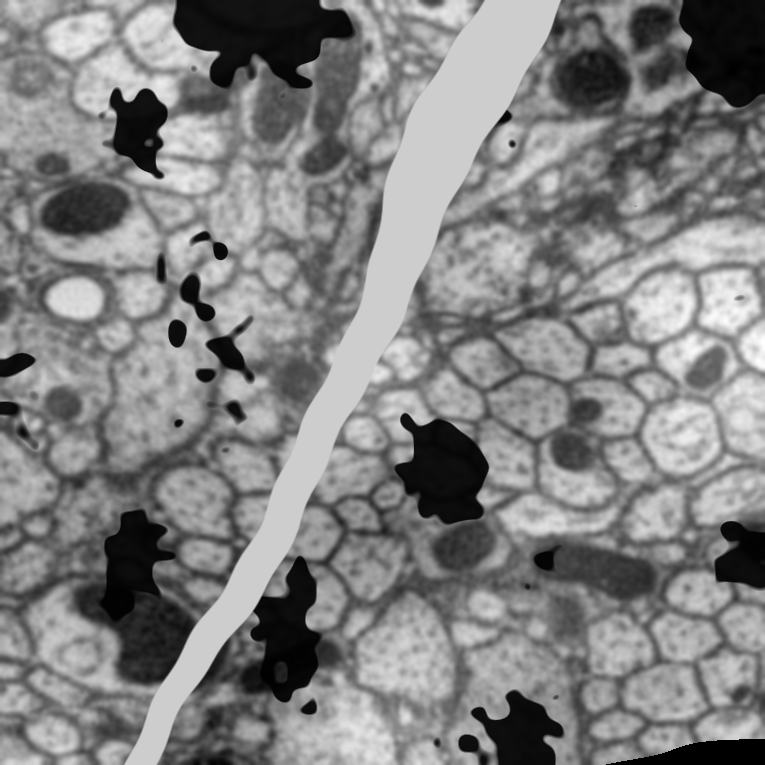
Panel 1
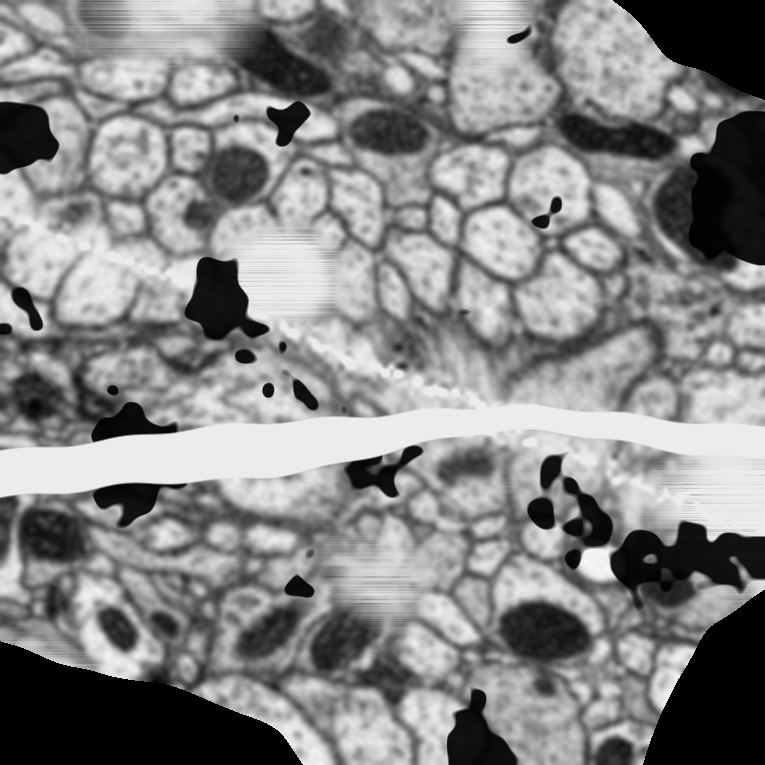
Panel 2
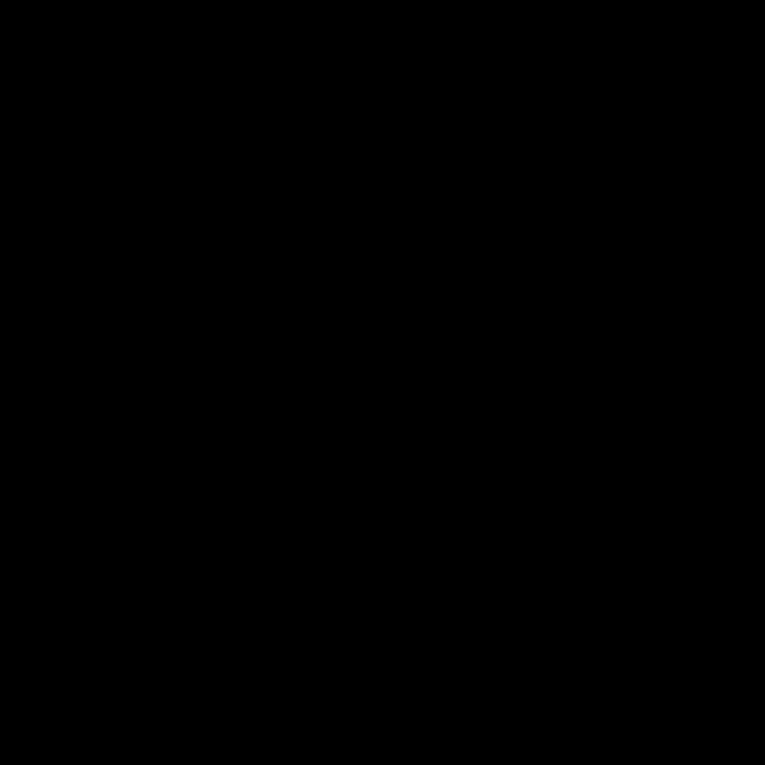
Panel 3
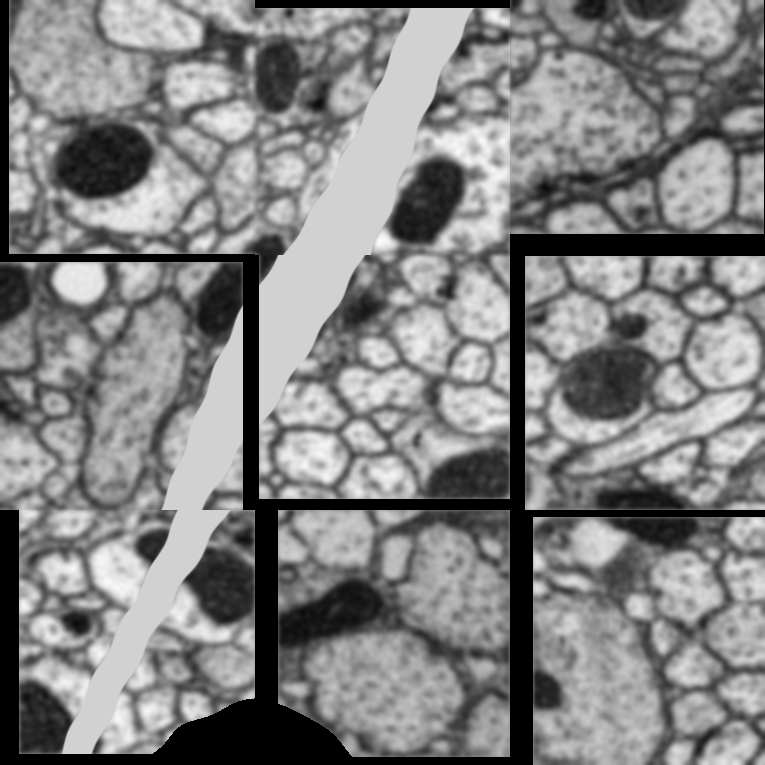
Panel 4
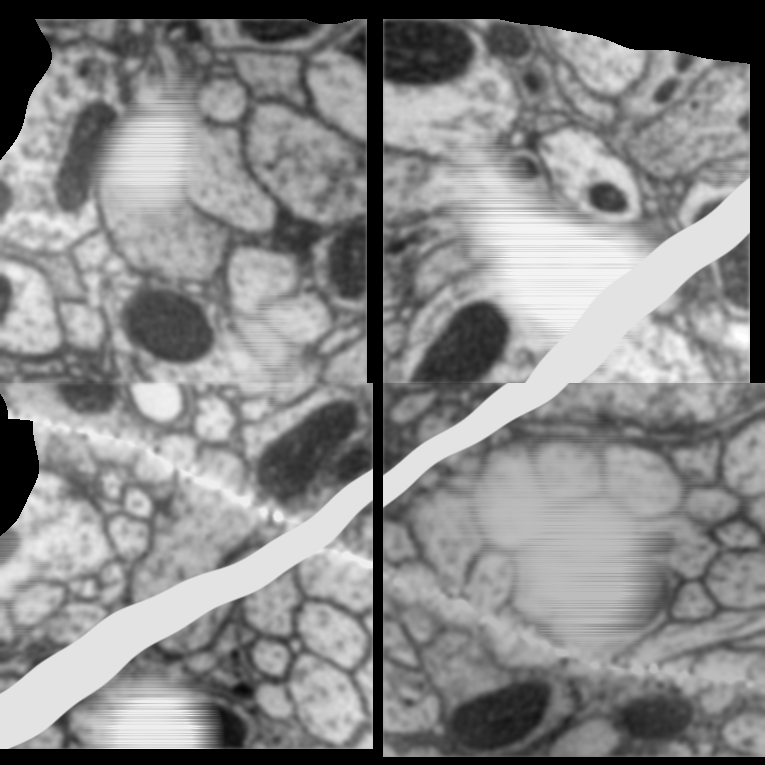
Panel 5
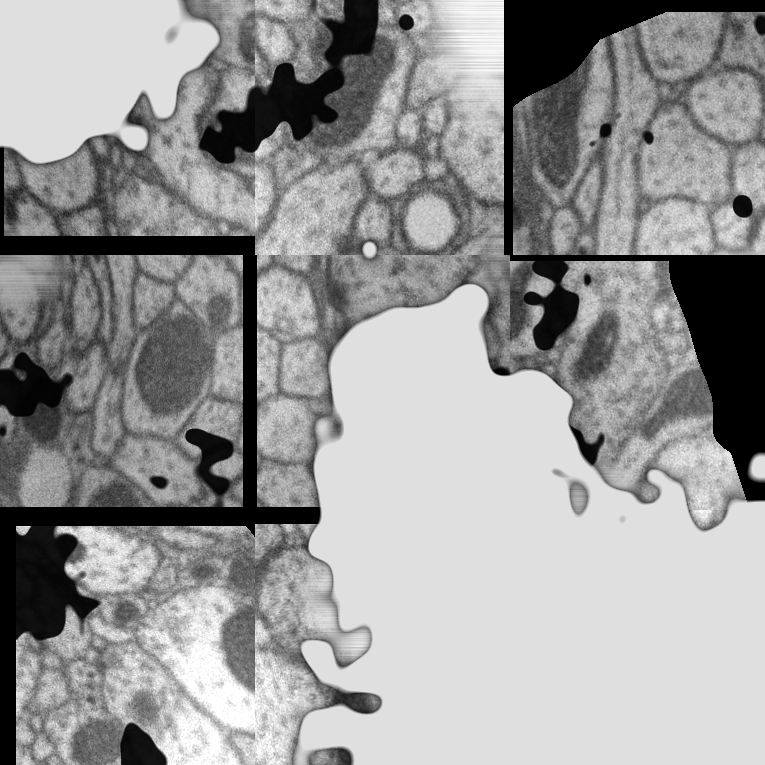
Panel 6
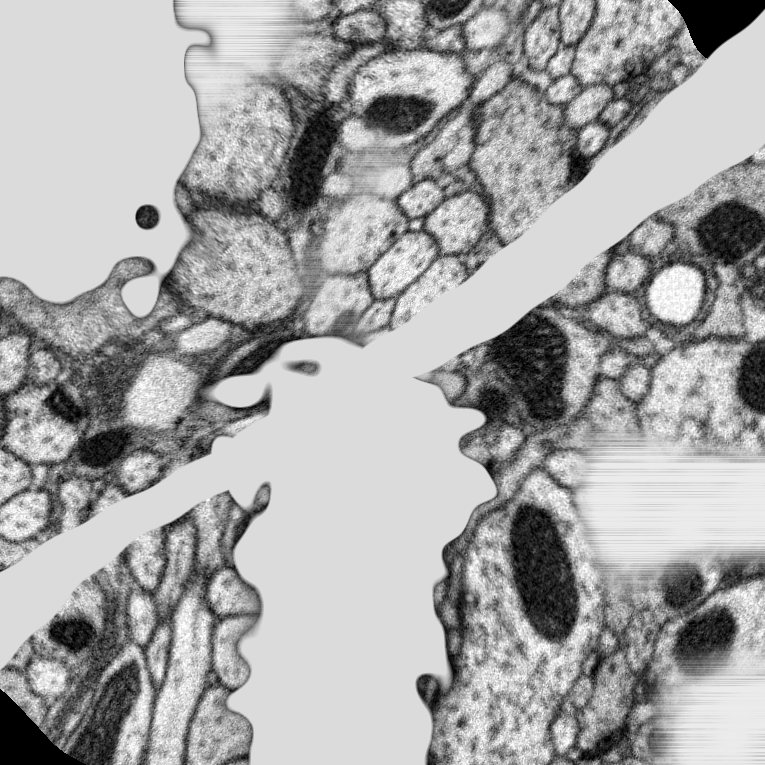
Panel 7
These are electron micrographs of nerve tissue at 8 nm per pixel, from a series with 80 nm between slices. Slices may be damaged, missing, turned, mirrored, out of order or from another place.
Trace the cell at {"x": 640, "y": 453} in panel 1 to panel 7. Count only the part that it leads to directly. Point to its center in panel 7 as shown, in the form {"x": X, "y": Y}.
{"x": 230, "y": 594}

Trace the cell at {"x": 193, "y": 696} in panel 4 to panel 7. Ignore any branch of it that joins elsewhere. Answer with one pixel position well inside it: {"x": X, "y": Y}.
{"x": 310, "y": 3}

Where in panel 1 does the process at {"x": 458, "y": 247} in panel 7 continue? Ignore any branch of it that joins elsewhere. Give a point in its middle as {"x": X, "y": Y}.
{"x": 194, "y": 502}

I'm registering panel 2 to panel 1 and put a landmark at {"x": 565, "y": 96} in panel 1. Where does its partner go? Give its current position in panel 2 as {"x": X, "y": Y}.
{"x": 81, "y": 538}

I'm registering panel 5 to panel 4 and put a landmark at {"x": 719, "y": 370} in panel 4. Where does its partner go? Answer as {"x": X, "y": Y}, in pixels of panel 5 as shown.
{"x": 733, "y": 595}

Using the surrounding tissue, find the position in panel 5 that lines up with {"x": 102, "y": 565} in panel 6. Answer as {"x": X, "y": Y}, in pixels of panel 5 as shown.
{"x": 582, "y": 179}

